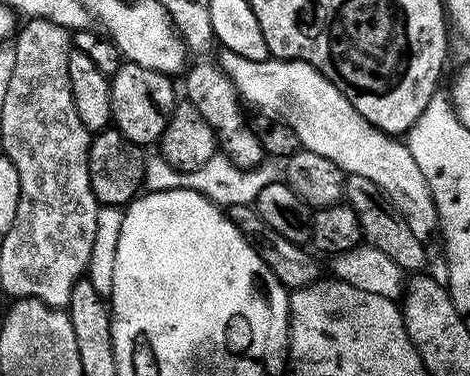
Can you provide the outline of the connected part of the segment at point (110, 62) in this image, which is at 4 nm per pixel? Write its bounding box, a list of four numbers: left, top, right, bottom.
[70,27,178,147]

